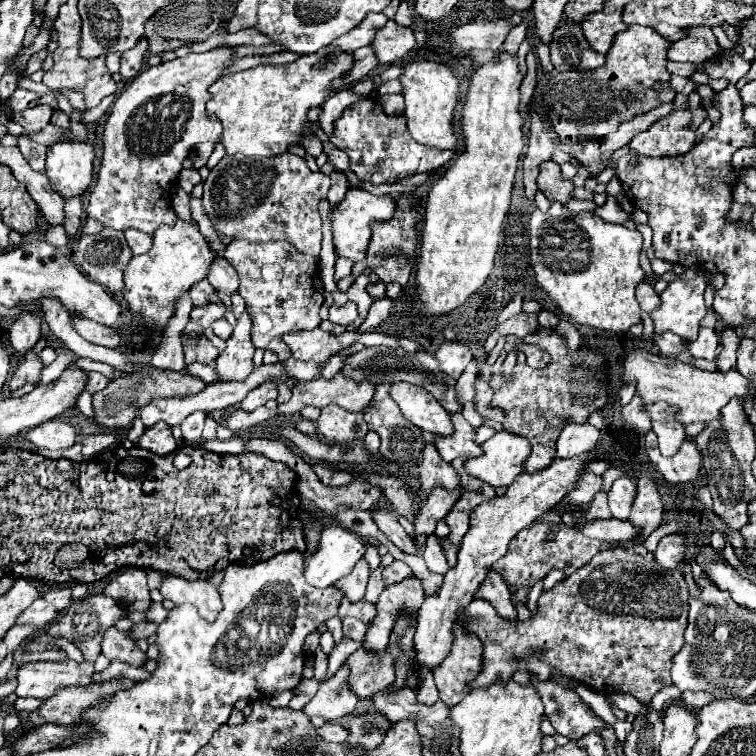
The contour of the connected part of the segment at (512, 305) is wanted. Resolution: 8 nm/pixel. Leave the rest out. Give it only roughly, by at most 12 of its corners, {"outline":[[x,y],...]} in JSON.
{"outline":[[518,293],[500,311],[496,324],[500,325],[509,317],[519,314],[523,295]]}

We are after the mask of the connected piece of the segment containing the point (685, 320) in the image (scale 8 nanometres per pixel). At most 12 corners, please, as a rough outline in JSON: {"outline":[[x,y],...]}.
{"outline":[[706,274],[668,282],[656,332],[694,340],[706,316]]}

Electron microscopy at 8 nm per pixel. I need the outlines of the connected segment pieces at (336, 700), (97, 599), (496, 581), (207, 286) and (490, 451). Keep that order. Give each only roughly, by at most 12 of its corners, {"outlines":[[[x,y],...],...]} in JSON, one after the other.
{"outlines":[[[344,664],[302,710],[336,722],[356,710]],[[94,594],[74,600],[50,636],[78,646],[96,662],[104,632],[124,618],[120,606]],[[492,568],[474,598],[516,620],[508,584]],[[208,280],[190,288],[194,306],[208,304],[208,296],[216,294]],[[500,430],[482,444],[484,456],[464,462],[492,488],[510,486],[532,450]]]}

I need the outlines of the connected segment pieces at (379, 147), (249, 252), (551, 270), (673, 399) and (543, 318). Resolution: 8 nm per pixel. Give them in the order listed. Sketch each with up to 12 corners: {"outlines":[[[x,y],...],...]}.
{"outlines":[[[362,100],[328,140],[370,184],[432,172],[452,152],[422,146],[404,116]],[[232,240],[252,344],[288,360],[284,334],[320,326],[314,256]],[[532,214],[540,288],[574,324],[628,332],[638,230]],[[624,356],[624,384],[646,404],[680,406],[684,424],[720,418],[748,396],[740,372],[664,356]],[[550,310],[538,314],[540,328],[556,328],[560,318]]]}

